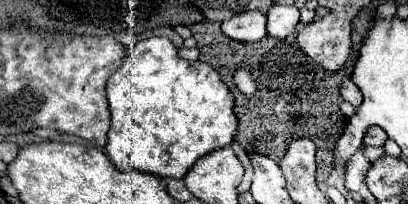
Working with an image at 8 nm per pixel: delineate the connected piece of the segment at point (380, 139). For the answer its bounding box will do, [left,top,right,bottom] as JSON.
[363,126,387,146]

